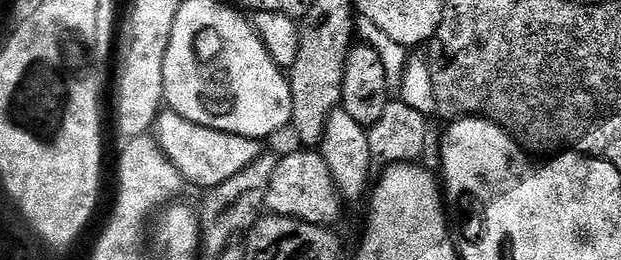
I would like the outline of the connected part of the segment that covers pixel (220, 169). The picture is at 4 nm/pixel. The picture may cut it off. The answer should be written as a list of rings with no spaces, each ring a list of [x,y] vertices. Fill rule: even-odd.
[[[163,110],[153,129],[159,147],[179,168],[184,181],[200,184],[203,188],[214,190],[246,167],[253,166],[264,156],[265,144],[262,139],[239,137],[237,134],[218,132],[195,123],[192,119],[180,116],[174,110]]]

